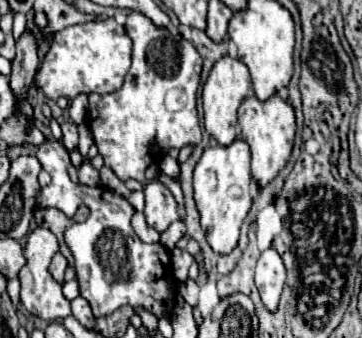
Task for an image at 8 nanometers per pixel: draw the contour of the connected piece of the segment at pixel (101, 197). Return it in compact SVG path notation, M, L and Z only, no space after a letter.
M49 140L43 142L37 150L37 160L41 162L43 170L51 174L51 184L41 188L39 196L37 196L37 204L39 206L53 206L57 210L61 210L67 218L73 218L79 206L87 206L91 210L89 218L85 222L73 222L71 228L65 230L65 242L73 254L75 260L75 272L77 272L77 282L79 282L79 290L81 296L91 304L93 314L99 316L107 316L113 310L117 310L119 306L143 306L149 312L153 312L155 316L163 316L163 314L171 314L173 304L175 304L175 280L173 274L169 272L169 252L165 246L161 244L145 244L141 242L141 238L133 232L131 228L131 216L135 214L135 208L119 194L115 194L113 190L105 188L105 186L85 186L79 182L71 182L69 174L67 174L67 166L71 164L69 160L69 152L65 150L65 146L61 142Z

